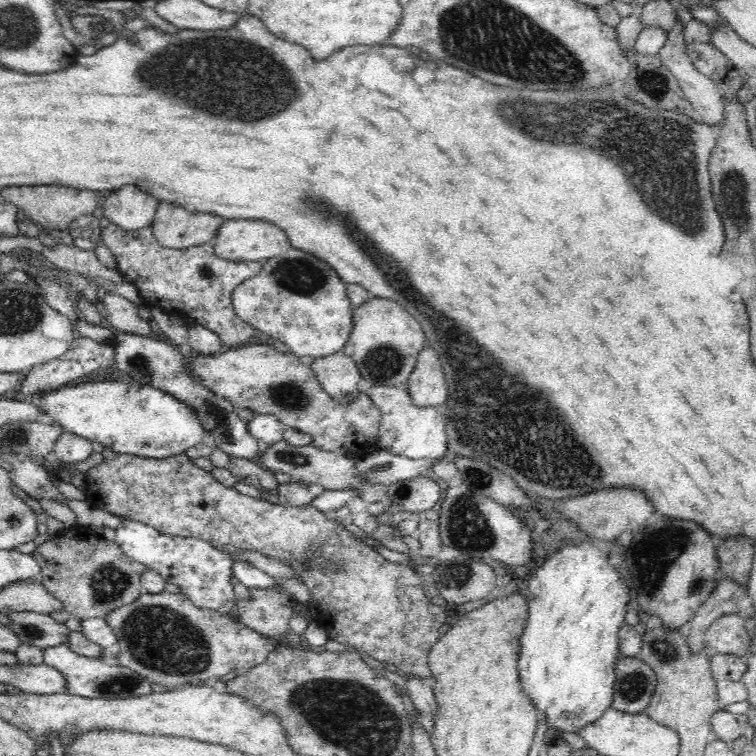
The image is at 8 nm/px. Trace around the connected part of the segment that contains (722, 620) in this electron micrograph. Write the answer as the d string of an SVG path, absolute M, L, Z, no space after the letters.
M722 615L706 630L706 644L717 654L746 656L751 648L750 639L746 619L739 615Z

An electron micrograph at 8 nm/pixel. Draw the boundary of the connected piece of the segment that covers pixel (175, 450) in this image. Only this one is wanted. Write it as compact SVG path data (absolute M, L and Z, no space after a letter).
M134 380L77 381L58 390L50 390L49 393L31 396L28 400L35 404L42 415L48 416L54 425L59 425L63 432L71 432L91 442L100 442L104 448L113 450L117 454L161 459L184 452L190 453L202 441L205 434L204 425L193 408L167 392L142 385Z

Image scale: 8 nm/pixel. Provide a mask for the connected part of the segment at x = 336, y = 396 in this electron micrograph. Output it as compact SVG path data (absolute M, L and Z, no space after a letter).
M343 353L316 359L312 365L322 390L335 402L348 406L360 398L358 382L361 375L354 360Z

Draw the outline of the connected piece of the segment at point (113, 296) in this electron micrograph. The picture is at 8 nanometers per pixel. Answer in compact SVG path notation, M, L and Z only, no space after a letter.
M100 291L101 304L104 306L104 316L117 331L128 331L129 334L150 337L153 333L150 323L138 317L138 304L134 304L118 293Z

